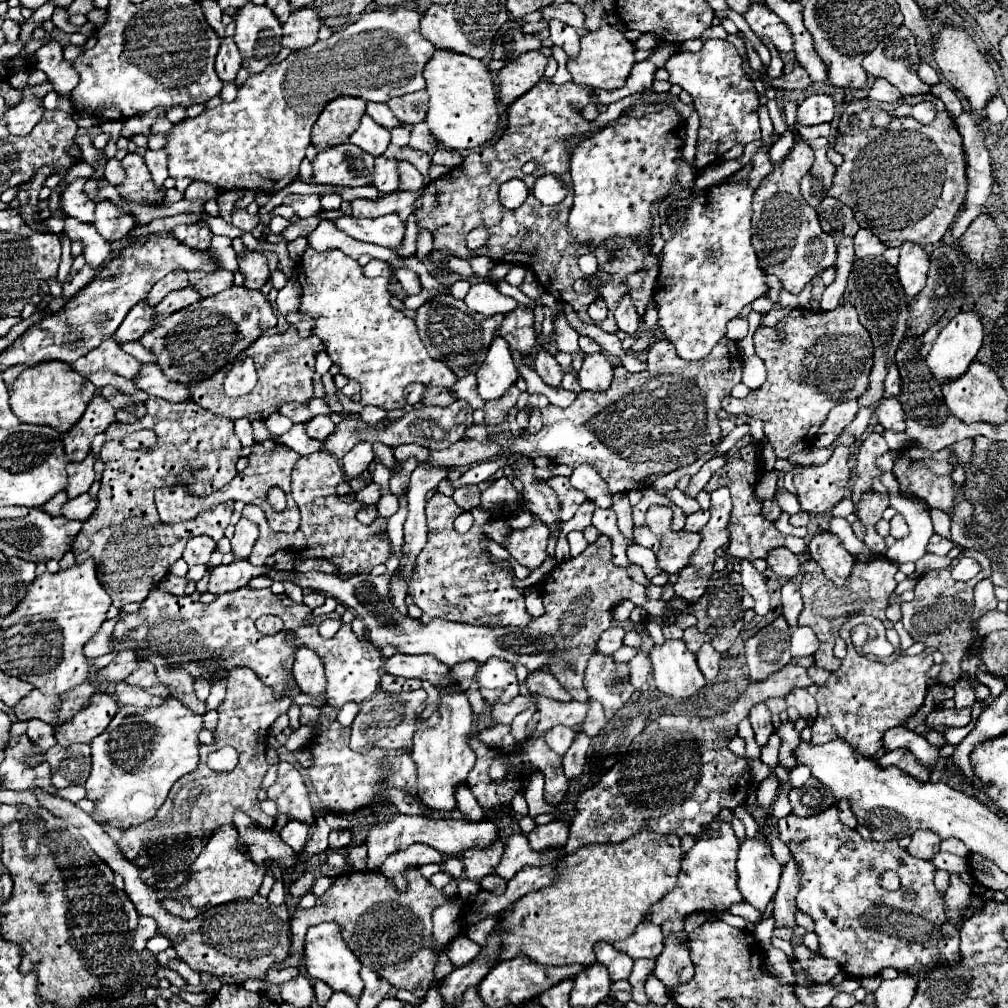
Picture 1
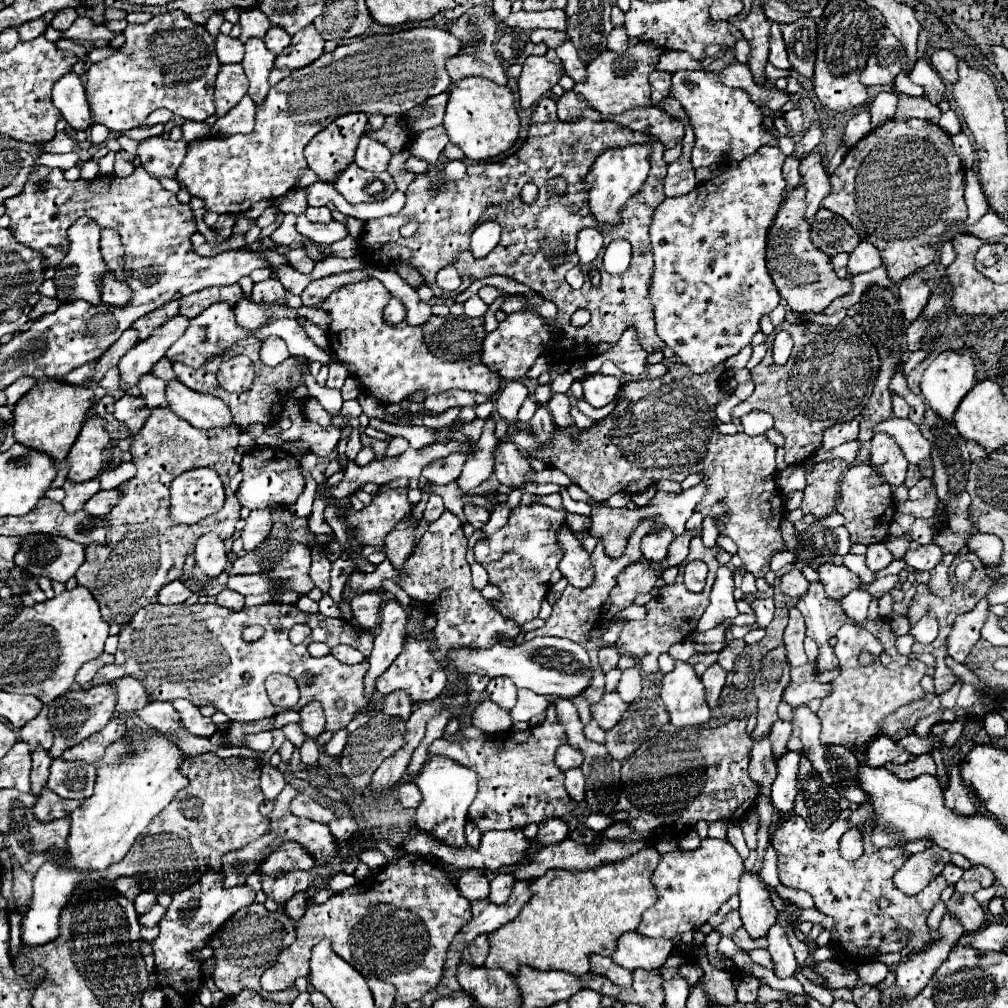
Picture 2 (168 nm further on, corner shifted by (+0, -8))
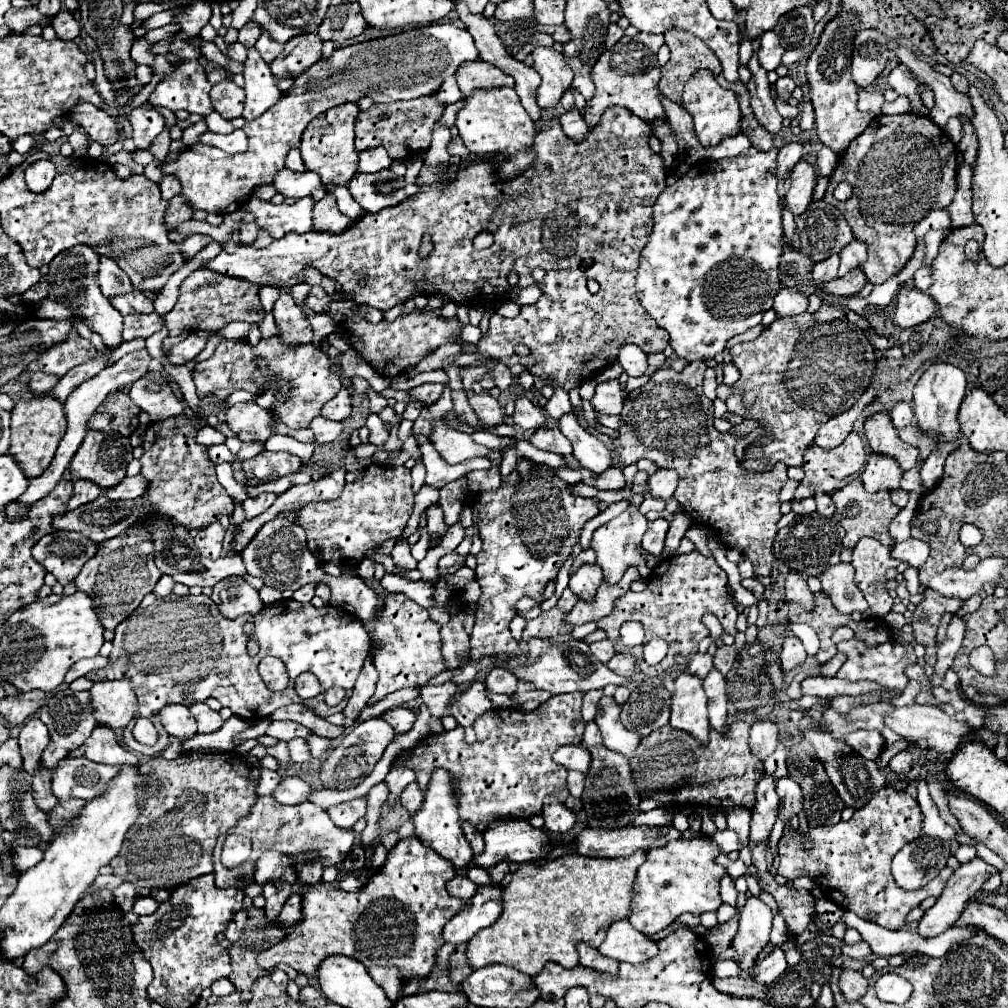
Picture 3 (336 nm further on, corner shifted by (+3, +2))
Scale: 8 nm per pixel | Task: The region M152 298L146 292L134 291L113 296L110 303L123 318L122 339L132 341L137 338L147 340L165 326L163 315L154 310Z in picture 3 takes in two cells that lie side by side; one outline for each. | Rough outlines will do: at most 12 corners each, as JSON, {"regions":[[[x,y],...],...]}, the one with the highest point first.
{"regions":[[[138,289],[113,296],[121,316],[153,312],[152,298]],[[153,312],[124,316],[123,341],[147,340],[165,326]]]}

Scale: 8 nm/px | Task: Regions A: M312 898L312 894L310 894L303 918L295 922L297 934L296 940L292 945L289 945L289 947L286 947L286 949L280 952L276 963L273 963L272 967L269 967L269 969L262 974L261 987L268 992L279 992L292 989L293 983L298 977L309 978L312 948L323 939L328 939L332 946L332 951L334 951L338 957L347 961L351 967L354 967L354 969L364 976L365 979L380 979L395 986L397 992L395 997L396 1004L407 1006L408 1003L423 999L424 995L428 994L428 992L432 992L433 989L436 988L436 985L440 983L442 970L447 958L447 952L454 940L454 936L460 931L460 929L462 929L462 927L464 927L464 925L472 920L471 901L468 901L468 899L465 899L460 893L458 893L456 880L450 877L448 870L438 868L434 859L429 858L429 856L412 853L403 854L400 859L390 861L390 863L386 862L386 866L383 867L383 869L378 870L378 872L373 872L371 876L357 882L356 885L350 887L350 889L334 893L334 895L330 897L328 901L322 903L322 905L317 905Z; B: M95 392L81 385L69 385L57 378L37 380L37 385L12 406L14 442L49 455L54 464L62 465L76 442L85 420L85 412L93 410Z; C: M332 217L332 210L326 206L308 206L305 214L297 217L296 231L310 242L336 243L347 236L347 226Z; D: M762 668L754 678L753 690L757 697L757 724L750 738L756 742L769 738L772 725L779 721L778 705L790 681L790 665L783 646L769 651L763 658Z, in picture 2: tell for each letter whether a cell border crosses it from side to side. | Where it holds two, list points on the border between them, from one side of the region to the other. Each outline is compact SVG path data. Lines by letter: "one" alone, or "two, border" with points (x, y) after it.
A: one
B: one
C: two, border (305, 213), (309, 219), (316, 222), (326, 223), (333, 220)
D: one

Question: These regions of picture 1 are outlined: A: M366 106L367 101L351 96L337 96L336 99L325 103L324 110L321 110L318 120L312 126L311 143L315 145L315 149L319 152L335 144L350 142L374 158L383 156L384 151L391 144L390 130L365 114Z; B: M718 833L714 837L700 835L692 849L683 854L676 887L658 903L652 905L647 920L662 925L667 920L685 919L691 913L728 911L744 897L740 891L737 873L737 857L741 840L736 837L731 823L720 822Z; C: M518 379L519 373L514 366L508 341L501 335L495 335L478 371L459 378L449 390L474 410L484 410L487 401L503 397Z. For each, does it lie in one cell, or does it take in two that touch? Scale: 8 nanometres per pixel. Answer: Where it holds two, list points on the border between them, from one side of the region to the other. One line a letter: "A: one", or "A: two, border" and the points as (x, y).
A: two, border (365, 114), (348, 136), (348, 141)
B: one
C: two, border (475, 374), (477, 392), (486, 402)

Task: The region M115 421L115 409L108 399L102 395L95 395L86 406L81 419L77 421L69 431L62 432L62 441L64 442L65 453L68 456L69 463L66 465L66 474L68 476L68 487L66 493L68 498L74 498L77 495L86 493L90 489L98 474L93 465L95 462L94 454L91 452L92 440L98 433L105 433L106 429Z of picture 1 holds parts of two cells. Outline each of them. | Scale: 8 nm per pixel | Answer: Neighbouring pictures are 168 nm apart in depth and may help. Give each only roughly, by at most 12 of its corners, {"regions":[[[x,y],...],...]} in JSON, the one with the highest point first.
{"regions":[[[95,395],[81,419],[62,432],[69,461],[85,459],[92,440],[115,421],[108,399]],[[94,454],[80,462],[69,461],[68,498],[86,493],[99,476]]]}

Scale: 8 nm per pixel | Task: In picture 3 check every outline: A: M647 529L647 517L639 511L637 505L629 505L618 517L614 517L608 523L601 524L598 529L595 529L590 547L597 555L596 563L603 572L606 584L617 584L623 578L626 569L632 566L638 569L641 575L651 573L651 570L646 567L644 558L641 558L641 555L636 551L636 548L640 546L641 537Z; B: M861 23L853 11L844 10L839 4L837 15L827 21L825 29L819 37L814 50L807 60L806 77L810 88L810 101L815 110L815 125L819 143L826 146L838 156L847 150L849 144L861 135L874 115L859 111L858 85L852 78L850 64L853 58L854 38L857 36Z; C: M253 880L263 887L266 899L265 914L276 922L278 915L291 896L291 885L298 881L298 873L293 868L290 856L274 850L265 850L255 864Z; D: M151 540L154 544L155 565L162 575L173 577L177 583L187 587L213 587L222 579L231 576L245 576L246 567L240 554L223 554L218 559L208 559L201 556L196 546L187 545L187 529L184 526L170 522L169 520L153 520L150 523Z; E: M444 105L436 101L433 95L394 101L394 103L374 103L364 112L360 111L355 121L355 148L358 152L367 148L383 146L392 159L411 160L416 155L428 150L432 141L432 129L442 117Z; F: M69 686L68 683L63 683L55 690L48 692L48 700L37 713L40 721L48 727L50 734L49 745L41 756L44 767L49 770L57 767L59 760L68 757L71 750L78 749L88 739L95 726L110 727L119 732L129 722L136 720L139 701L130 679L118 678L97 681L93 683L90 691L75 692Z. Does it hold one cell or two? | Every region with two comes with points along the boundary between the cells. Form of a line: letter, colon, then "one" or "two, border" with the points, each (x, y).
A: one
B: one
C: two, border (291, 884), (284, 880), (277, 882), (269, 880), (262, 885)
D: one
E: one
F: two, border (90, 691), (89, 699), (93, 709), (92, 715), (98, 724)

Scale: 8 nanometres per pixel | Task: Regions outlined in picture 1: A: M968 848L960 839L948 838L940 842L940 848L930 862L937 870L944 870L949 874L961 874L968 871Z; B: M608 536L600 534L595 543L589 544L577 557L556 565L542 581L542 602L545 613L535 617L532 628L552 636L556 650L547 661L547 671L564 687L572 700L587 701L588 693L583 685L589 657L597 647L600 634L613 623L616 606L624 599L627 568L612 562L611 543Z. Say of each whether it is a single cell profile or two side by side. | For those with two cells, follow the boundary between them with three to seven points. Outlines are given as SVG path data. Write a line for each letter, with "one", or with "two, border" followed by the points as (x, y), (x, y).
A: two, border (938, 850), (952, 853), (966, 858)
B: one

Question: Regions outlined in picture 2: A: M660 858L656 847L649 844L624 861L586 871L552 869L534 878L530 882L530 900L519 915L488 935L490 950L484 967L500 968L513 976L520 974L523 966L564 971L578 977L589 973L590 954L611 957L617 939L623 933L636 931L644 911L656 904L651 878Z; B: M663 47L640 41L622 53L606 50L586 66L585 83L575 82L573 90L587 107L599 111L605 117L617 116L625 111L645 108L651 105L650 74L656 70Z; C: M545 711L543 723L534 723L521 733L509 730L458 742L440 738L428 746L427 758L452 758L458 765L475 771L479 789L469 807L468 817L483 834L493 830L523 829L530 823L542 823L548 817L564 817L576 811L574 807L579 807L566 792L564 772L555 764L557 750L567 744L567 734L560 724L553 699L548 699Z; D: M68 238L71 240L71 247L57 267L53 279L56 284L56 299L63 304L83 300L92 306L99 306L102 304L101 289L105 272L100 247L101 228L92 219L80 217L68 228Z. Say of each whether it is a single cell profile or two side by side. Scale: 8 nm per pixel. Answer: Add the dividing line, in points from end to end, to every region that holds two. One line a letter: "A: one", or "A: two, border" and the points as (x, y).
A: one
B: one
C: one
D: one

